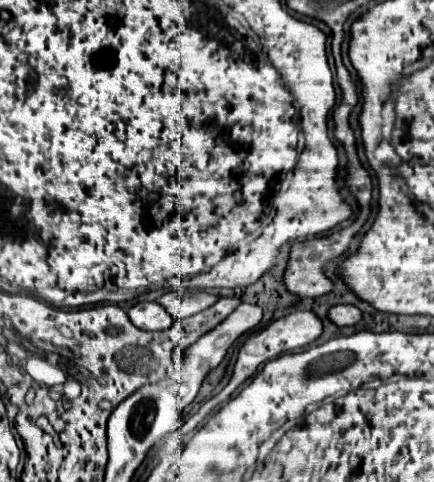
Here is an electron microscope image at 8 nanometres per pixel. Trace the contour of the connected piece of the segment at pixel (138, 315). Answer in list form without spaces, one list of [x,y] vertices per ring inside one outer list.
[[[156,301],[152,303],[136,303],[128,309],[128,319],[132,321],[134,327],[144,329],[144,331],[162,331],[172,327],[174,319],[172,315],[168,315],[168,311],[164,311],[164,307],[160,307]]]

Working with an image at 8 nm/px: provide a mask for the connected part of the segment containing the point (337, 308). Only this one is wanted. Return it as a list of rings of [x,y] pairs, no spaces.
[[[334,305],[328,309],[328,319],[336,325],[336,327],[348,327],[354,325],[356,321],[360,321],[362,313],[360,309],[356,309],[354,305]]]

